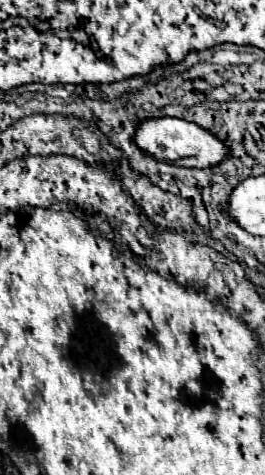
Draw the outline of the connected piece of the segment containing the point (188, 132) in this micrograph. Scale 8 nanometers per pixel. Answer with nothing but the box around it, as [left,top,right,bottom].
[134,117,230,169]

